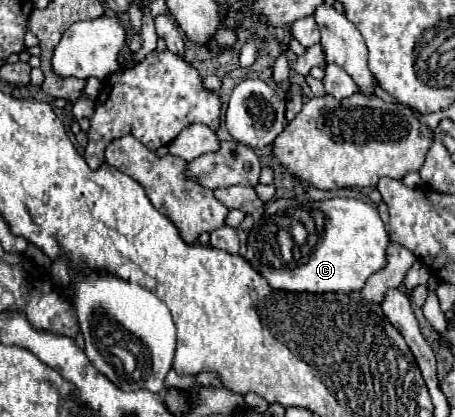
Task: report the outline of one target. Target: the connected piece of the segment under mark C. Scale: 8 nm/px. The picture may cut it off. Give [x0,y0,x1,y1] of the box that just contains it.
[245,197,391,293]

